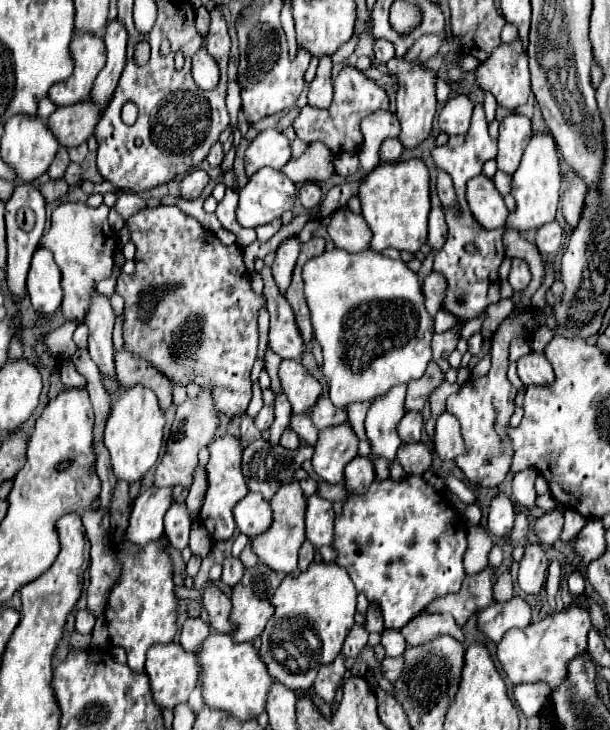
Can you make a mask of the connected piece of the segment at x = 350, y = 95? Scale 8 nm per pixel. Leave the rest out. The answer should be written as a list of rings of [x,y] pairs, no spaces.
[[[345,66],[339,76],[333,82],[333,104],[329,108],[311,108],[305,106],[301,110],[301,114],[295,118],[293,128],[299,140],[303,140],[305,144],[313,144],[313,142],[323,142],[331,154],[339,156],[343,152],[361,152],[363,148],[363,134],[359,130],[359,124],[365,116],[379,112],[379,110],[387,110],[389,108],[389,98],[385,94],[383,88],[377,86],[375,80],[367,78],[361,70],[353,68],[353,66]]]

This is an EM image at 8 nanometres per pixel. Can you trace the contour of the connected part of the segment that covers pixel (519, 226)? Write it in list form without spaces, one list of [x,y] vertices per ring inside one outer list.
[[[537,130],[537,132],[533,132],[533,136],[523,152],[521,164],[519,164],[517,172],[513,174],[511,194],[517,202],[517,210],[515,210],[515,214],[509,214],[507,226],[523,232],[523,230],[539,228],[547,222],[553,222],[557,204],[559,204],[559,188],[561,188],[561,170],[559,170],[557,144],[549,132]]]

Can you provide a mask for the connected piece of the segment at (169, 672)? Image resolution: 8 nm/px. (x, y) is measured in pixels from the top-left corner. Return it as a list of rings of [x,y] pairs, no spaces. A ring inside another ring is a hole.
[[[177,642],[171,644],[155,644],[147,652],[145,672],[151,680],[151,692],[155,702],[161,708],[175,708],[181,702],[187,702],[189,694],[193,692],[197,678],[199,678],[199,662],[195,656],[189,656]]]

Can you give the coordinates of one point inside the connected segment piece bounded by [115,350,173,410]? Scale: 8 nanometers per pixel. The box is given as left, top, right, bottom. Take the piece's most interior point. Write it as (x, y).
(131, 369)

